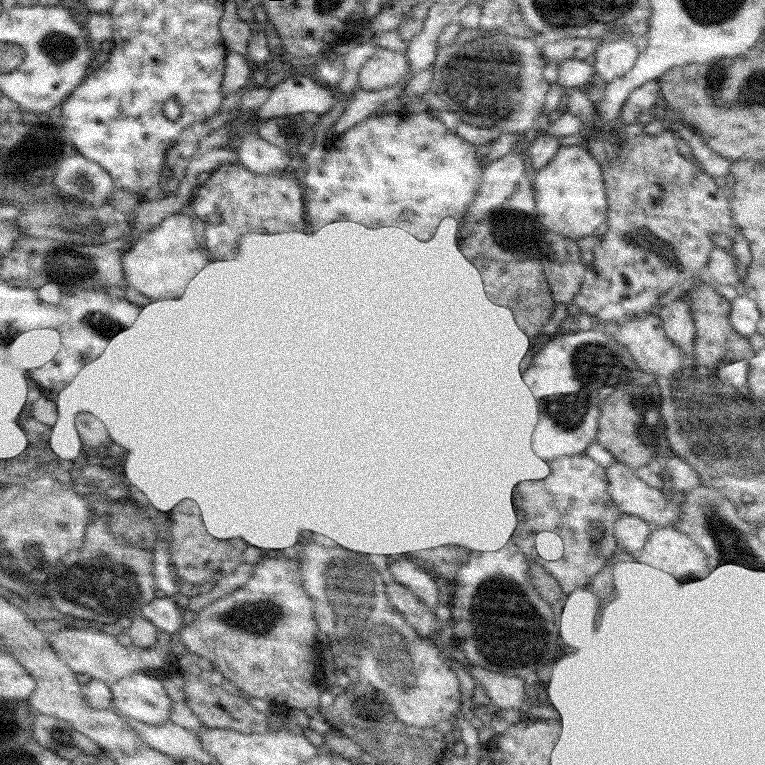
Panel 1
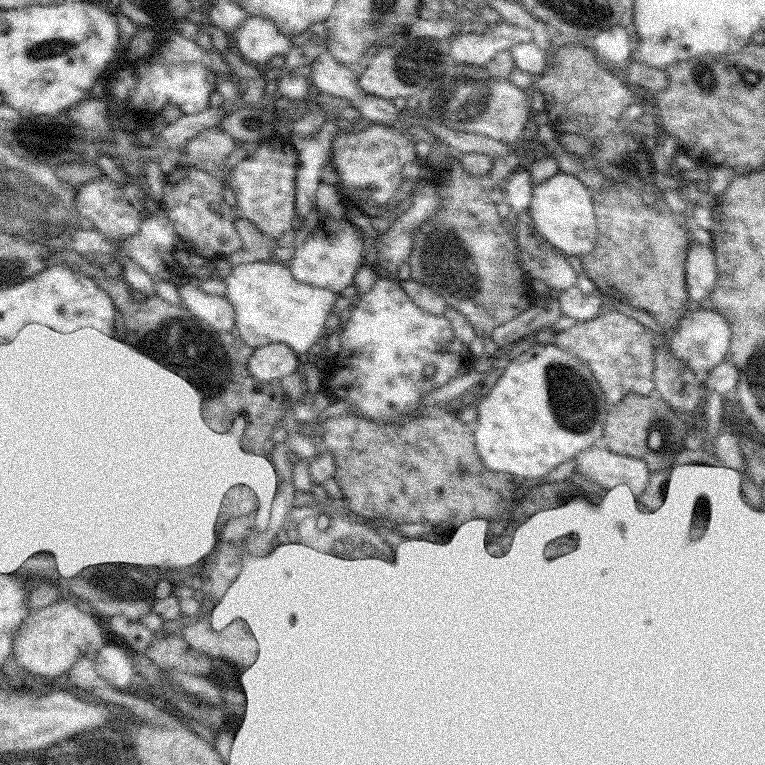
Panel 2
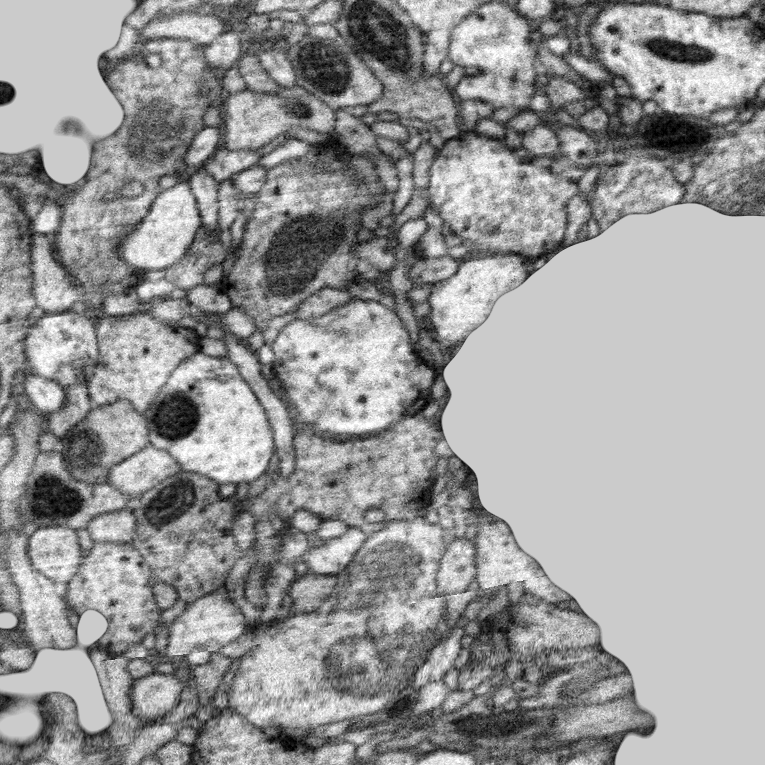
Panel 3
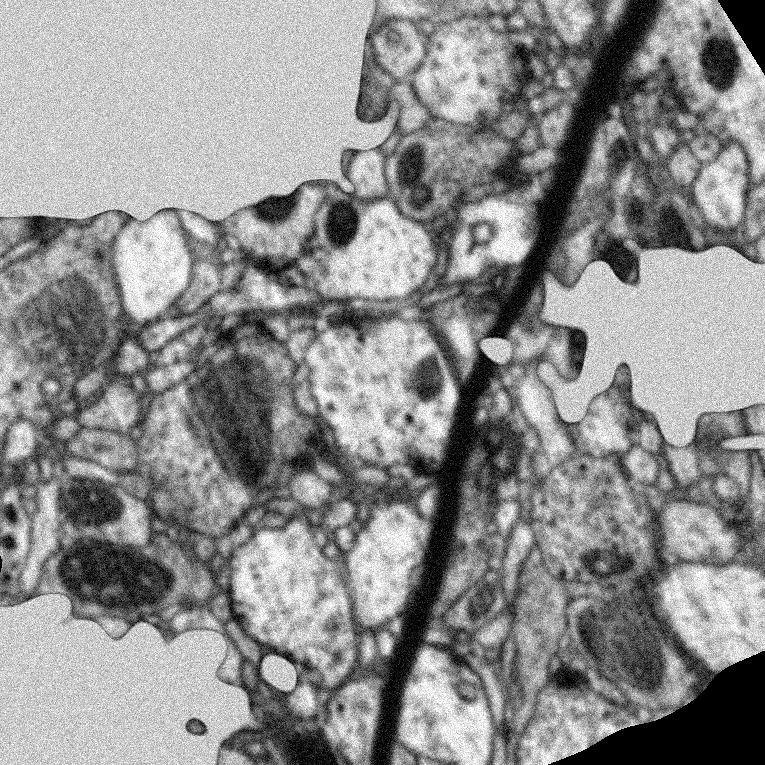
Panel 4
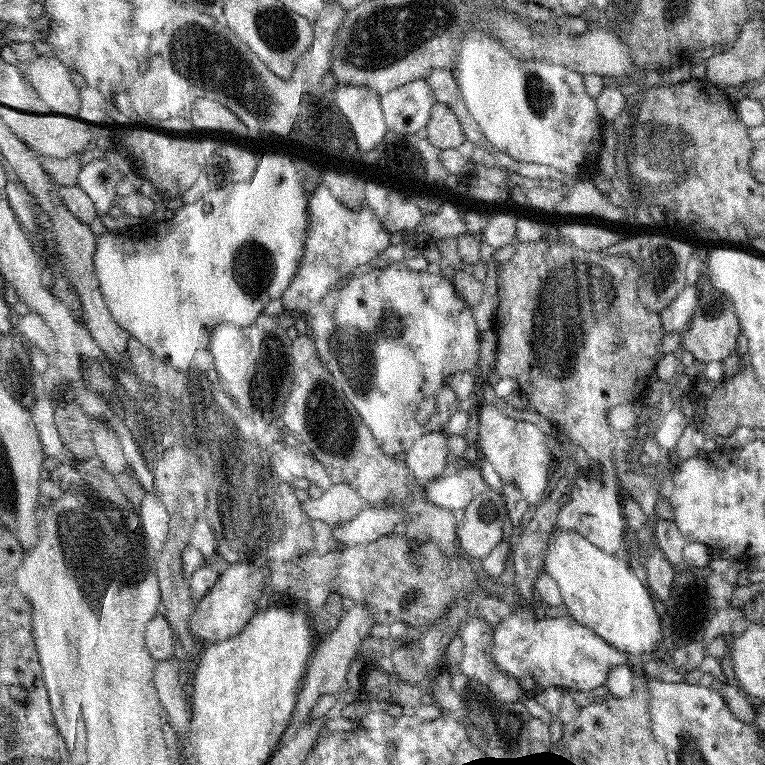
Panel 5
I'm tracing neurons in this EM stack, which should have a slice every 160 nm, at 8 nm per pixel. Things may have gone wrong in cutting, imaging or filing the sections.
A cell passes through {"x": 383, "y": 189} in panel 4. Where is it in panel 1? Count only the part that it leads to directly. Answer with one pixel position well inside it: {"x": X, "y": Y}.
{"x": 632, "y": 497}

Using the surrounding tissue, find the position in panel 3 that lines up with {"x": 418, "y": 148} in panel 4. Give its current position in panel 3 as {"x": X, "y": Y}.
{"x": 155, "y": 515}

